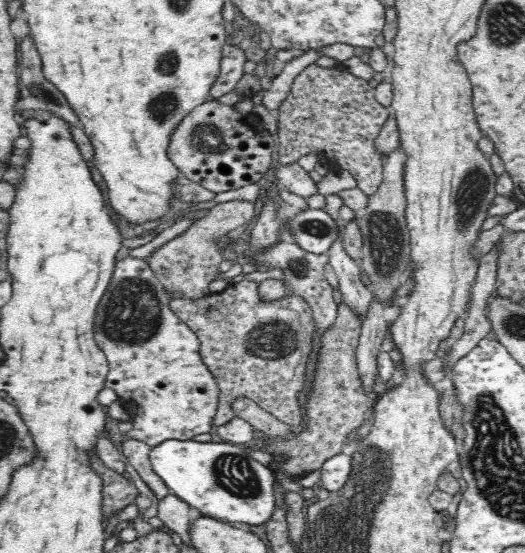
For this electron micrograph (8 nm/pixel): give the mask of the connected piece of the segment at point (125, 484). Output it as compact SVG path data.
M97 454L90 459L90 462L103 480L103 518L106 524L107 519L115 512L133 504L139 491L123 474L109 469Z

